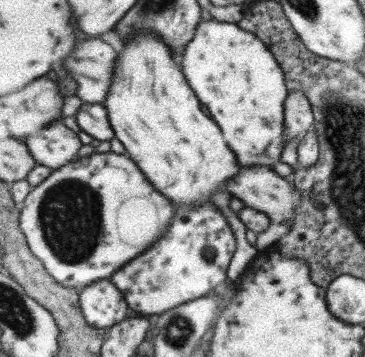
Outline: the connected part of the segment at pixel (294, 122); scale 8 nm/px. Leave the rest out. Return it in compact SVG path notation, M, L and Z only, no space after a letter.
M291 90L285 98L284 109L285 145L299 134L305 135L314 127L314 116L309 98L303 90Z

